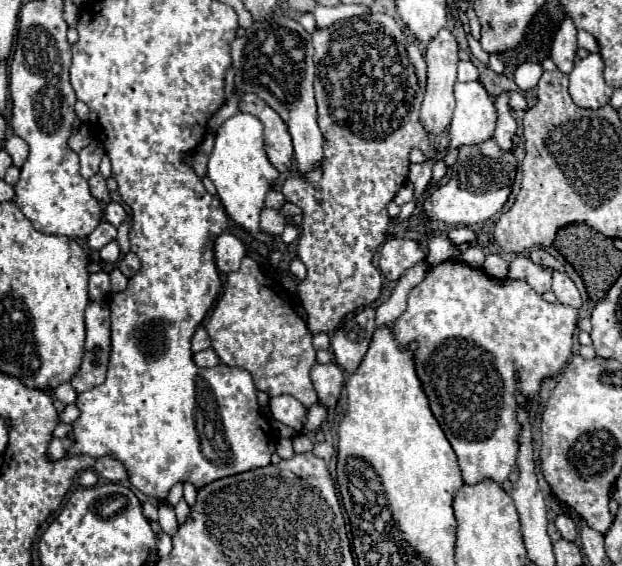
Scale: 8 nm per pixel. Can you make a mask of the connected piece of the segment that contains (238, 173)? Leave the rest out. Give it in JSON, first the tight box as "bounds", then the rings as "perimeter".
{"bounds":[208,114,282,268],"perimeter":[[[234,114],[228,118],[216,132],[214,150],[210,152],[208,160],[208,178],[214,182],[216,192],[220,196],[220,202],[226,210],[226,214],[242,226],[248,234],[252,234],[256,240],[268,244],[270,250],[270,264],[274,268],[280,266],[282,254],[272,244],[272,236],[264,234],[260,230],[260,212],[264,208],[266,192],[270,190],[270,184],[276,182],[278,170],[270,164],[266,152],[264,152],[264,136],[262,136],[262,124],[252,114]]]}

